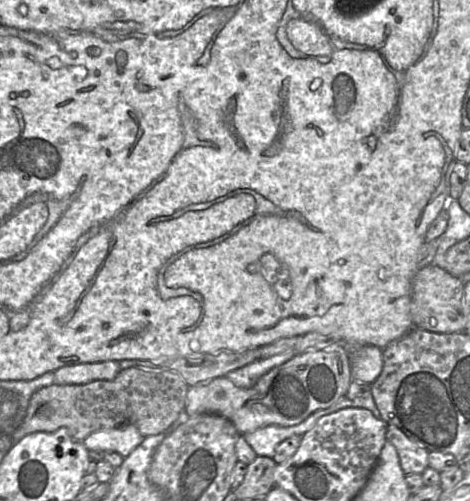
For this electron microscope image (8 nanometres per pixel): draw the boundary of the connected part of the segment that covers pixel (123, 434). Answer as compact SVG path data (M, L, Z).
M126 424L117 428L93 432L82 442L88 450L115 451L123 457L127 457L141 444L144 438L135 425Z

